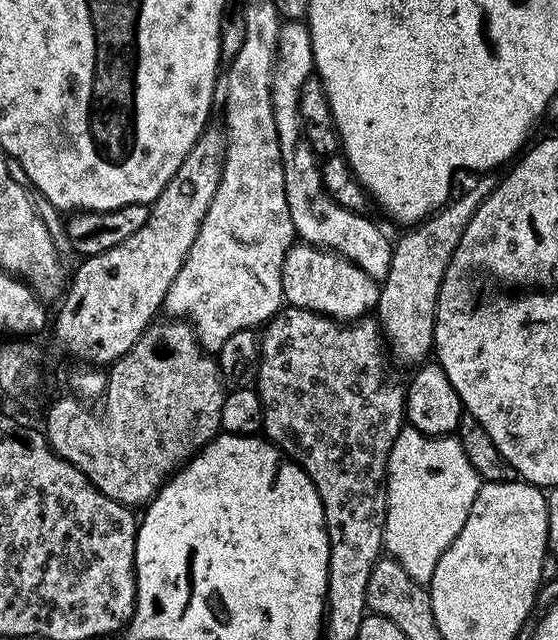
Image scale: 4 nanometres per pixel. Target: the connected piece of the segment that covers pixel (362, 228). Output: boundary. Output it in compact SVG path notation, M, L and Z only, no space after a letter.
M285 20L278 31L278 51L270 83L270 103L274 107L274 131L278 131L278 147L282 155L282 179L286 187L286 207L290 207L290 219L296 228L296 237L303 244L328 249L350 263L362 267L370 279L383 283L390 271L393 238L387 237L378 226L363 213L346 211L324 190L320 174L321 158L309 147L302 131L300 96L302 83L313 76L314 47L310 31L303 20Z

